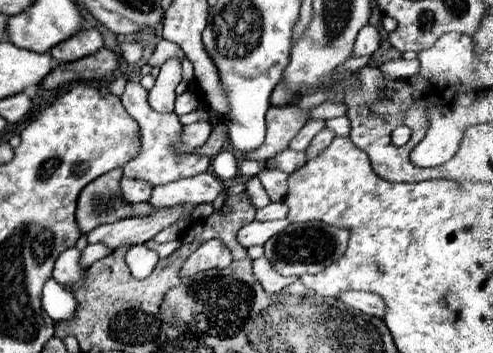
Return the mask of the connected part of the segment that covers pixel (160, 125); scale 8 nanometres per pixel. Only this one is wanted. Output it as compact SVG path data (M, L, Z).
M127 84L123 96L121 96L123 108L129 112L129 116L133 116L139 126L141 126L141 152L139 156L129 162L123 168L123 176L125 178L135 178L135 180L145 180L151 186L159 186L159 184L169 184L181 178L191 178L197 174L207 172L209 168L209 158L207 156L187 156L187 154L177 154L177 142L181 138L181 122L177 118L177 114L157 114L149 108L147 104L147 90L141 84Z

